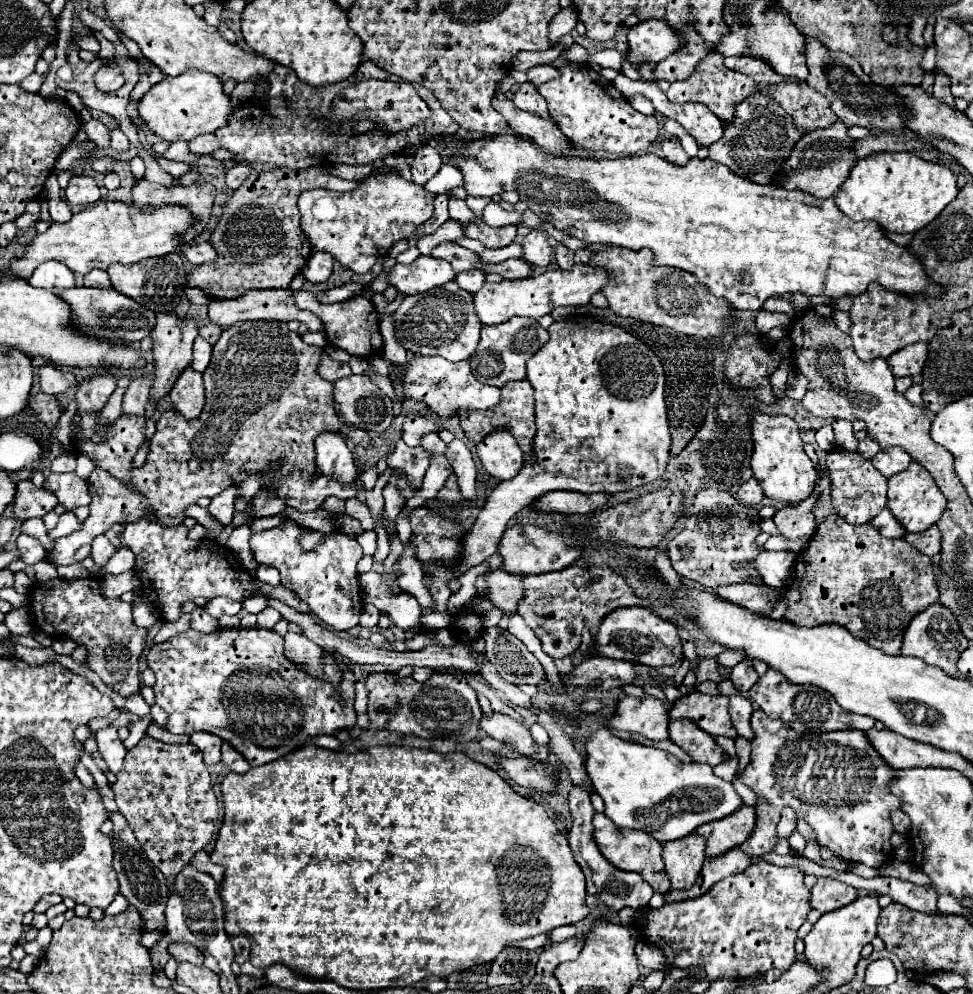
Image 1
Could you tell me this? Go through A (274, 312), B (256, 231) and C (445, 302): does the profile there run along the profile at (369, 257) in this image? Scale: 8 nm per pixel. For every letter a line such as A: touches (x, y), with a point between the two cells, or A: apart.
A: apart
B: touches (300, 220)
C: apart

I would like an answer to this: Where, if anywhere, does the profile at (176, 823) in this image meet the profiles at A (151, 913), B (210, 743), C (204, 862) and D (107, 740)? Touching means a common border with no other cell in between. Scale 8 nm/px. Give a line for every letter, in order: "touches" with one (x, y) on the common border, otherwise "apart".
A: touches (147, 856)
B: touches (200, 752)
C: touches (195, 853)
D: touches (123, 763)

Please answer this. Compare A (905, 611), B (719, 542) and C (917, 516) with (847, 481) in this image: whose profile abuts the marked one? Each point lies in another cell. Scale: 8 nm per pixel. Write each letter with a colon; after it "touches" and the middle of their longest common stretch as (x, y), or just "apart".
A: touches (850, 522)
B: apart
C: touches (886, 493)

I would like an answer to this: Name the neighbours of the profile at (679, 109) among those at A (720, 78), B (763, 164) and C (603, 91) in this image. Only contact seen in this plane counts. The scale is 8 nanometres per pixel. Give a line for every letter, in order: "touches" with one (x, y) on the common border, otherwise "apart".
A: touches (697, 102)
B: touches (720, 138)
C: touches (619, 91)

